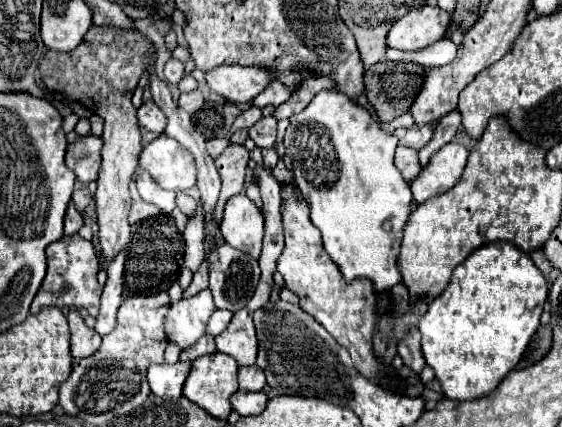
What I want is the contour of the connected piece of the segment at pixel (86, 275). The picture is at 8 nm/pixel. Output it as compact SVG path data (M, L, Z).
M72 234L72 236L62 236L60 240L52 242L46 248L46 256L48 256L46 278L30 306L30 314L36 314L46 306L56 306L56 308L78 306L78 308L84 308L88 314L98 316L102 288L96 280L96 274L100 270L96 246L90 240L84 240L80 234Z

